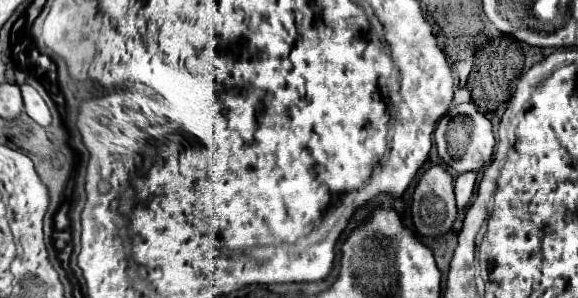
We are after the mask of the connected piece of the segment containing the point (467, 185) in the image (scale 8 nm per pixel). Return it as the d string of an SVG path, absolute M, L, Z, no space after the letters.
M469 172L469 174L459 174L455 180L455 194L457 194L457 208L465 208L469 198L473 196L473 188L475 188L475 180L477 174Z

